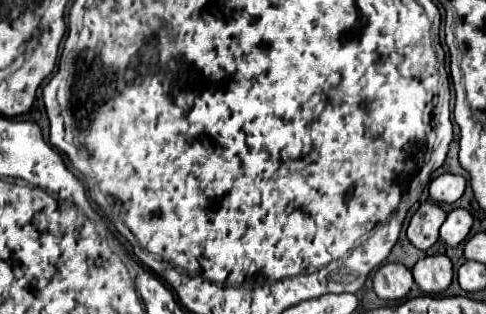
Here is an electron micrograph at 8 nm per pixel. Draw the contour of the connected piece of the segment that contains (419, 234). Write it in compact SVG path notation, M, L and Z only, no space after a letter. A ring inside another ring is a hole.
M423 202L409 220L407 238L419 250L431 248L439 240L439 228L445 220L445 210L433 202Z

